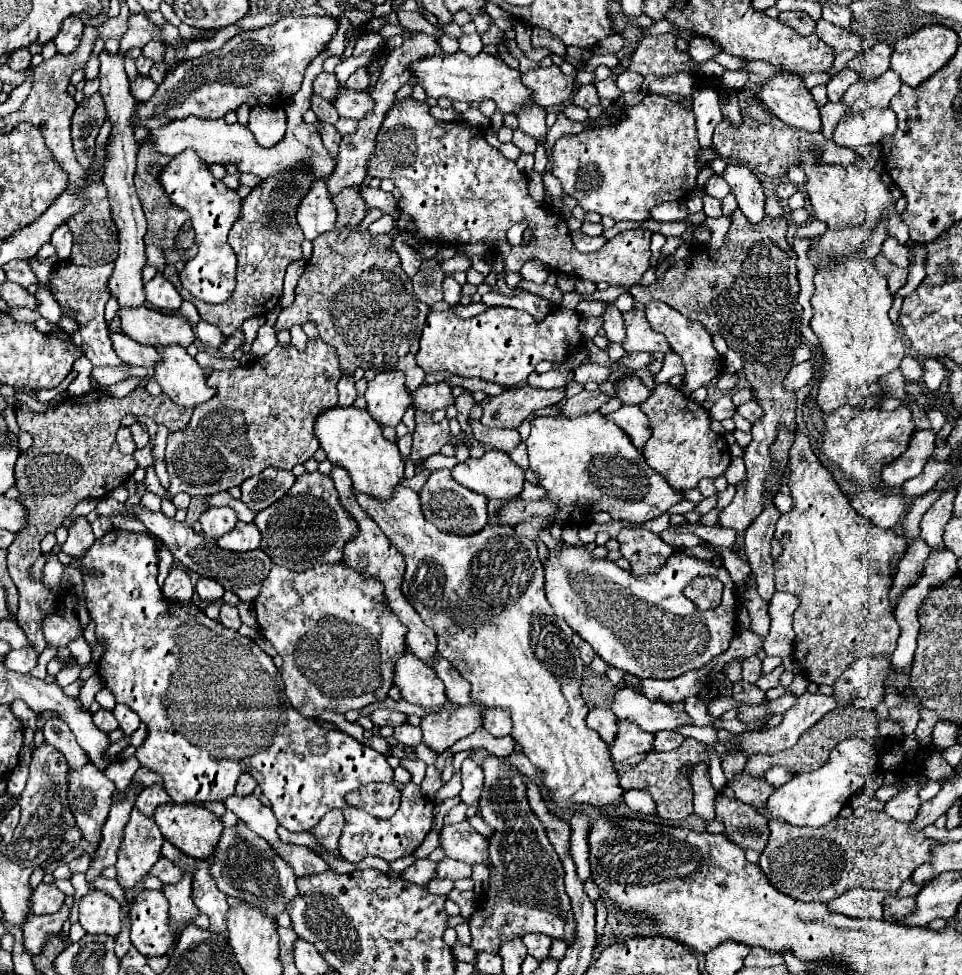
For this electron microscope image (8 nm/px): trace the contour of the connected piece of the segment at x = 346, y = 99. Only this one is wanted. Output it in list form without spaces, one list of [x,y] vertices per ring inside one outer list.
[[[341,86],[339,96],[333,102],[333,106],[337,108],[339,116],[361,120],[361,118],[365,118],[367,112],[373,110],[373,100],[371,100],[369,92],[357,92],[357,90],[349,90],[349,88]]]

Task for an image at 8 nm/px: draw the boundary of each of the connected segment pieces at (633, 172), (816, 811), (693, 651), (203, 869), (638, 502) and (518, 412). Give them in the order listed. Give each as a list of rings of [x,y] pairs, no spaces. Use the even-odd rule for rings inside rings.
[[[647,94],[639,104],[625,108],[625,120],[617,122],[615,126],[601,126],[559,138],[551,154],[551,172],[563,184],[563,190],[571,194],[585,210],[611,216],[615,222],[643,222],[651,218],[653,206],[667,200],[687,200],[693,194],[697,176],[701,172],[697,164],[703,162],[709,166],[715,158],[717,154],[713,148],[701,148],[699,144],[693,108],[685,108],[681,102],[673,102],[661,94]]]
[[[861,738],[841,740],[829,754],[825,766],[815,772],[795,774],[791,782],[777,788],[769,800],[767,808],[775,818],[781,818],[795,826],[825,826],[833,818],[839,816],[841,808],[849,802],[849,798],[865,786],[865,780],[877,768],[877,752],[875,748]]]
[[[563,540],[561,552],[549,552],[545,566],[545,592],[555,614],[561,616],[585,642],[593,646],[609,666],[619,668],[637,678],[677,678],[689,670],[703,668],[713,658],[721,656],[737,632],[737,594],[735,584],[723,566],[713,566],[711,560],[701,560],[675,550],[661,572],[653,576],[633,576],[609,560],[595,560],[583,546],[569,546]],[[697,576],[715,576],[723,582],[723,600],[713,610],[697,610],[697,606],[683,596],[683,588]]]
[[[163,842],[161,854],[169,858],[173,864],[177,864],[185,872],[193,872],[193,902],[199,908],[199,912],[209,916],[213,932],[227,932],[227,912],[229,904],[223,892],[219,892],[217,884],[213,884],[213,878],[209,876],[209,864],[213,864],[211,858],[197,860],[191,856],[181,854],[173,844]]]
[[[599,412],[573,420],[565,416],[539,416],[531,420],[531,434],[525,444],[529,448],[529,466],[539,486],[547,490],[545,498],[559,506],[553,520],[533,518],[517,524],[517,534],[533,542],[539,540],[543,530],[551,530],[555,524],[559,528],[573,524],[575,512],[593,516],[601,510],[609,512],[613,520],[643,524],[665,514],[673,504],[685,498],[685,492],[669,488],[667,480],[645,464],[643,454],[631,444],[629,436]]]
[[[523,384],[523,386],[517,386],[517,388],[509,388],[505,394],[491,397],[486,404],[483,404],[481,424],[487,426],[487,428],[517,428],[531,412],[547,408],[547,406],[553,406],[553,404],[561,402],[563,398],[565,398],[565,390],[563,388],[545,390],[545,388],[529,386],[529,384]]]

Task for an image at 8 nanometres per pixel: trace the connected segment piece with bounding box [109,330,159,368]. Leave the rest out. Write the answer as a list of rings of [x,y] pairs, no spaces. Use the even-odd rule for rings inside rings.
[[[111,330],[109,338],[113,340],[113,348],[115,348],[117,356],[125,364],[129,364],[129,366],[145,366],[145,368],[151,368],[159,360],[159,354],[157,354],[155,348],[143,346],[143,344],[135,342],[133,338],[121,334],[121,332],[113,332]]]

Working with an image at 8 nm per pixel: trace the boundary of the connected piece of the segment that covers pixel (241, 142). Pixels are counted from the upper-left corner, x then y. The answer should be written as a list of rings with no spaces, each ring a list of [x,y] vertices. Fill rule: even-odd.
[[[342,16],[339,22],[339,30],[328,44],[327,51],[321,52],[307,66],[301,90],[293,96],[291,104],[287,106],[287,136],[279,144],[275,144],[271,148],[263,148],[263,146],[259,146],[255,142],[253,134],[245,126],[241,126],[239,122],[225,124],[223,118],[205,120],[205,118],[195,118],[195,116],[189,116],[185,120],[171,120],[169,124],[163,124],[161,128],[149,130],[149,134],[147,134],[147,138],[143,142],[149,142],[155,152],[161,152],[161,154],[167,154],[167,156],[177,156],[179,152],[191,148],[207,164],[215,164],[215,162],[217,164],[229,164],[229,162],[233,162],[239,168],[239,172],[251,172],[251,174],[257,174],[259,178],[267,178],[267,176],[271,176],[271,174],[275,174],[279,170],[295,168],[295,166],[301,166],[301,164],[307,164],[315,178],[331,176],[331,172],[335,170],[335,162],[331,160],[329,152],[325,150],[325,146],[321,142],[321,136],[315,132],[315,128],[311,124],[305,124],[301,120],[301,114],[305,110],[309,110],[309,96],[311,96],[311,90],[313,90],[311,84],[313,84],[315,76],[323,70],[323,62],[330,56],[340,56],[344,52],[345,33],[350,24],[350,20]]]

